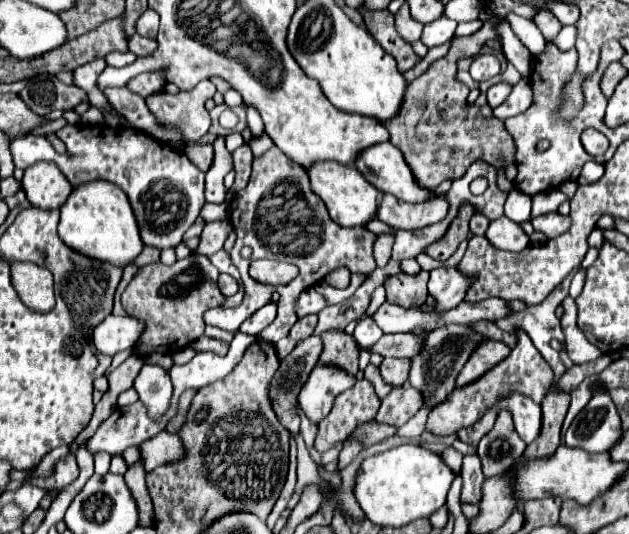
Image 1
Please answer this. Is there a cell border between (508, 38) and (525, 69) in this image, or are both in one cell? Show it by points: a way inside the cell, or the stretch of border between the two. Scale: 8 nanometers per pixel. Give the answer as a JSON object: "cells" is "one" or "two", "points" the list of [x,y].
{"cells":"one","points":[[511,54]]}

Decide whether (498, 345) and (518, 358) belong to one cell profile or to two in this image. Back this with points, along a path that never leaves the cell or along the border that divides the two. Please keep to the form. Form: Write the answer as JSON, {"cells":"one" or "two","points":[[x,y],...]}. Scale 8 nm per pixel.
{"cells":"two","points":[[456,387],[465,386],[480,378],[482,374],[487,372],[487,369],[492,368],[492,366],[495,366],[508,356],[509,349]]}

